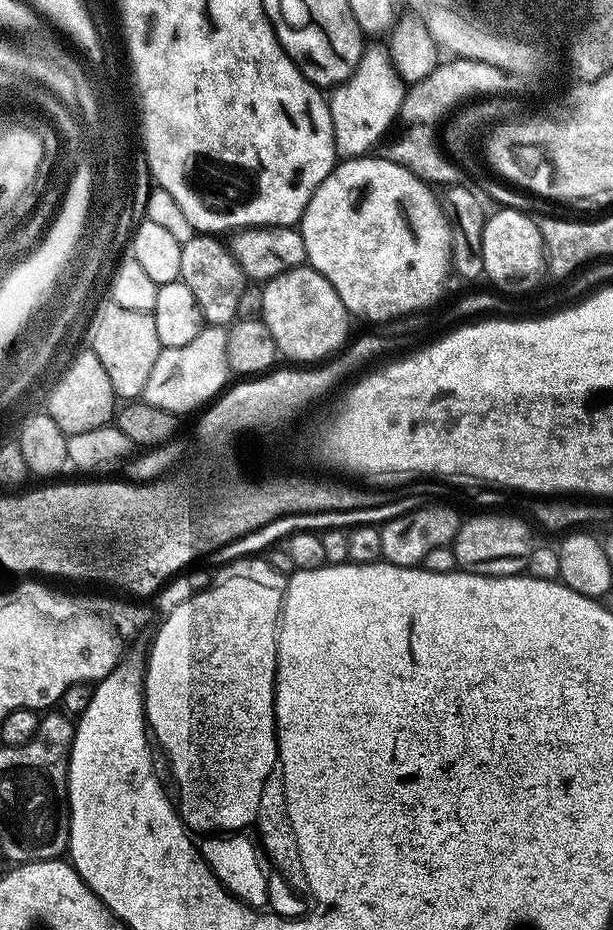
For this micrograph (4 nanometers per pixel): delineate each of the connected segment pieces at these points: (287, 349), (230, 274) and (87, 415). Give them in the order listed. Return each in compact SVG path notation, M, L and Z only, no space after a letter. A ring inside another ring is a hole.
M311 266L291 268L278 274L263 285L263 290L262 319L270 334L274 334L281 357L289 356L292 362L320 362L345 347L349 339L350 313L342 298L338 298L334 286Z
M194 234L190 242L180 245L180 281L190 286L190 291L198 302L200 312L205 321L212 326L228 326L237 319L238 300L246 285L244 271L240 263L234 259L227 243L219 244L217 237L212 234Z
M83 351L73 358L72 365L48 396L47 411L66 434L105 427L118 412L118 397L110 382L110 374L106 374L106 366L102 366L98 354Z

